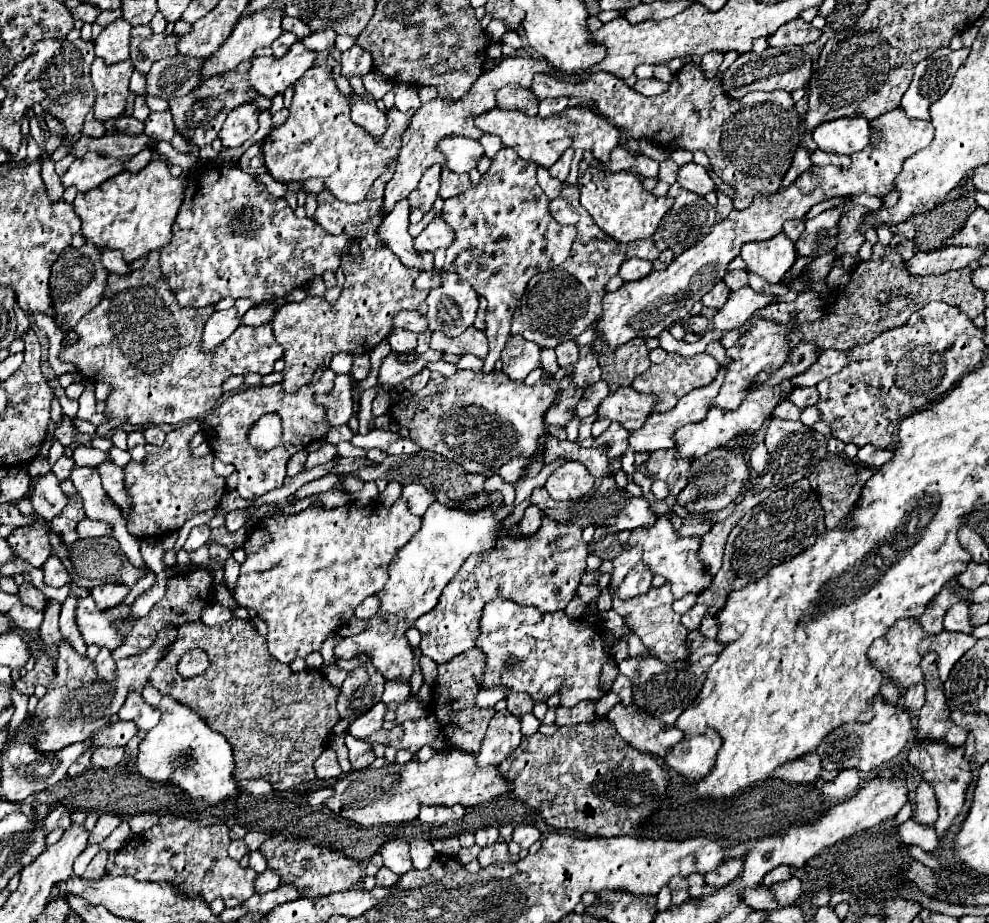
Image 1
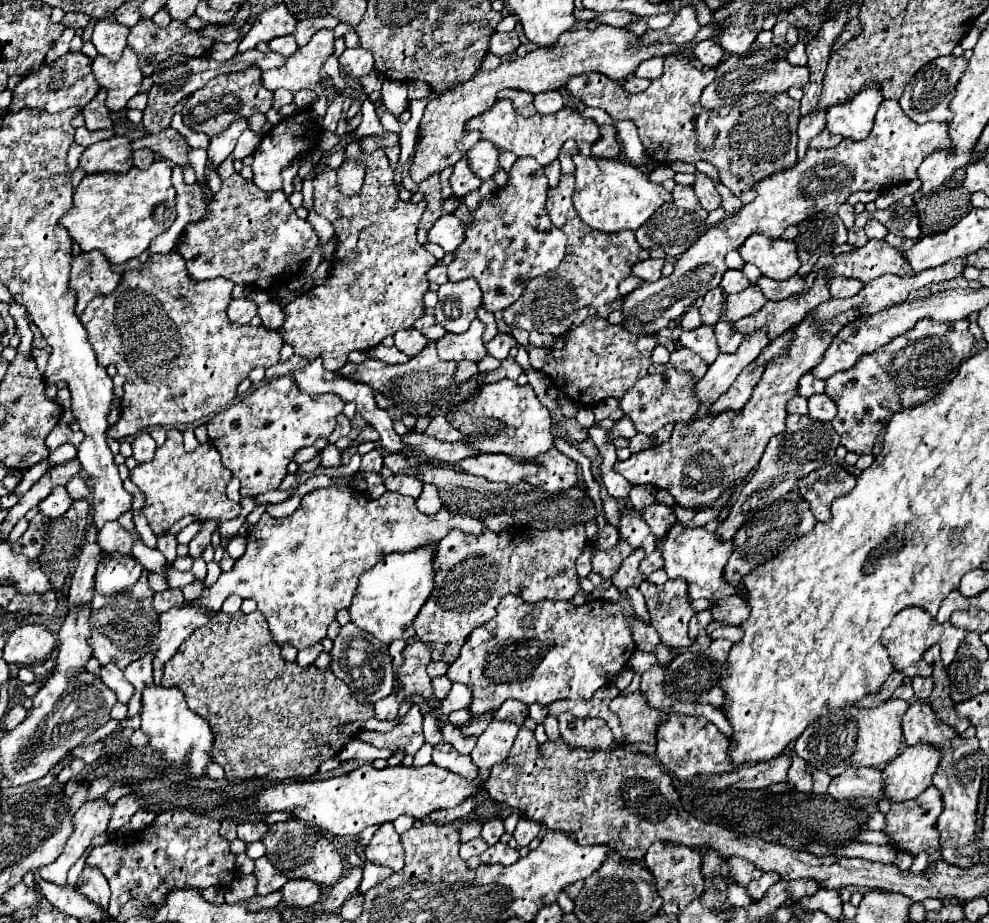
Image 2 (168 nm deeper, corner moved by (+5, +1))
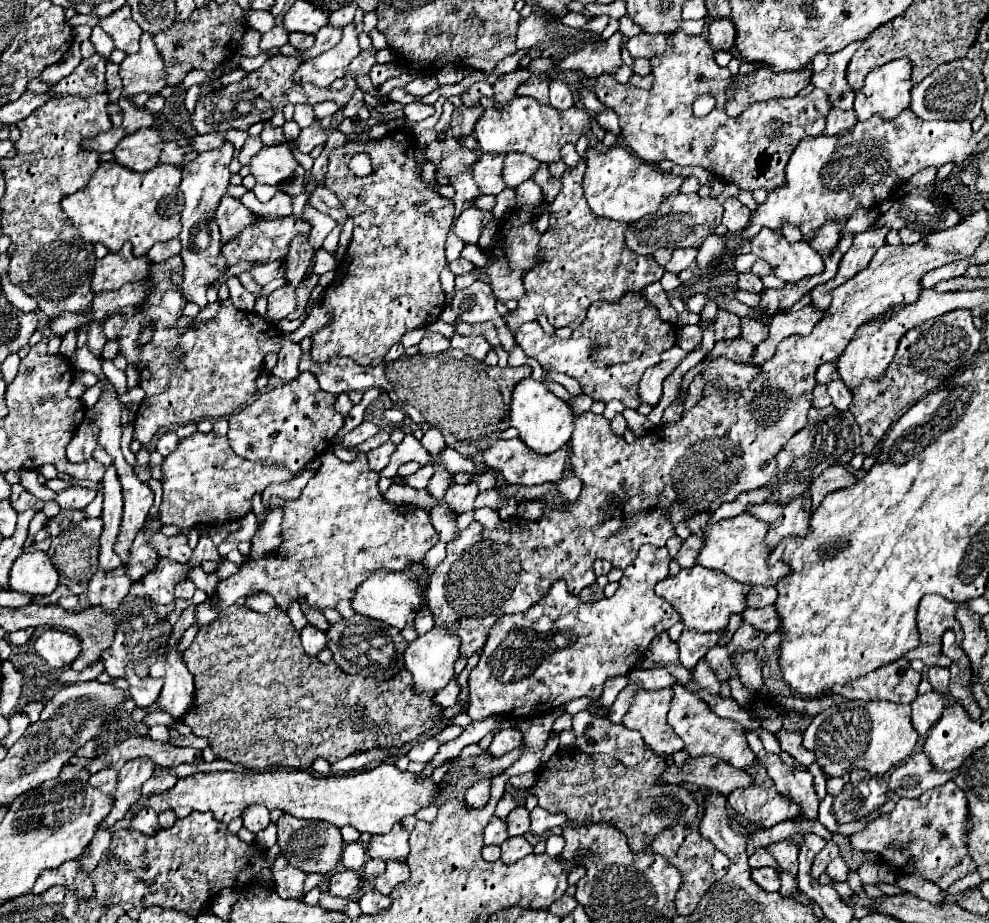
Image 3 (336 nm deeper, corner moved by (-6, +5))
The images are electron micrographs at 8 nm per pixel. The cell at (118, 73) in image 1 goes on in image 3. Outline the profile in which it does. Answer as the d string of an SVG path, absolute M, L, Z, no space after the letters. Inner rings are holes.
M143 33L141 49L121 61L119 75L123 79L123 91L127 97L137 93L155 95L165 87L165 65L155 49L151 33Z

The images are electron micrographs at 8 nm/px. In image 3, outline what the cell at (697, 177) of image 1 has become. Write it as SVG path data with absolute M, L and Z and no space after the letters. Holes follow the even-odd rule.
M727 197L725 203L723 203L723 225L735 233L735 231L741 231L743 225L747 225L747 221L751 219L751 211L739 203L737 197Z

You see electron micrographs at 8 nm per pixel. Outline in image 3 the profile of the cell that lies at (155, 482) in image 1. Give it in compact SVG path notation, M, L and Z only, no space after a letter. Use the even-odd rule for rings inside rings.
M193 433L185 439L179 441L179 447L175 453L167 455L165 461L161 463L163 471L163 501L161 501L161 511L159 519L163 525L177 525L181 529L195 527L195 525L215 525L215 523L225 523L225 521L237 521L245 513L251 511L251 497L255 493L261 493L267 485L271 483L281 483L289 479L287 469L279 467L263 467L253 461L245 461L241 457L235 457L233 449L229 447L227 437L217 437L215 433Z

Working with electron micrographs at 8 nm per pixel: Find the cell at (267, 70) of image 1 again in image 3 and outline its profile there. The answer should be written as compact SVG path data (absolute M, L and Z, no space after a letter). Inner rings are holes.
M349 23L343 27L341 41L333 49L299 65L299 69L295 71L295 81L313 83L315 87L329 87L335 79L343 77L345 67L351 63L353 57L359 55L359 51L361 49L357 43L355 25Z

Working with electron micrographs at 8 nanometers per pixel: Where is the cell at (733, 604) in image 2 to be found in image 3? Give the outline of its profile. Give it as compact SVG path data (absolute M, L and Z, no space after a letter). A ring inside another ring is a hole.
M751 587L745 597L747 597L747 607L763 609L775 603L777 593L775 593L775 587Z

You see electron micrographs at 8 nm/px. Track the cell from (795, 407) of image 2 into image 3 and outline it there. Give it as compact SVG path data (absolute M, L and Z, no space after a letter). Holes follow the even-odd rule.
M815 385L815 389L813 389L813 407L823 409L827 405L831 405L831 397L827 395L825 385Z

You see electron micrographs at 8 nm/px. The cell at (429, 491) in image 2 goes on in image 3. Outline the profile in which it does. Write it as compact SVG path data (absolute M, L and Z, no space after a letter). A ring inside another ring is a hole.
M469 483L469 485L451 485L443 497L443 501L449 505L449 509L453 509L455 513L465 513L473 509L473 501L477 497L479 489Z

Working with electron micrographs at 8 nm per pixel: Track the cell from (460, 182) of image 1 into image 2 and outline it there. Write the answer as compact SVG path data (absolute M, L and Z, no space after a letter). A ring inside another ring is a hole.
M460 159L456 165L454 165L454 173L450 177L450 183L452 183L452 191L454 191L454 197L464 197L468 195L470 191L474 189L480 189L482 185L482 179L476 177L468 165L468 159Z

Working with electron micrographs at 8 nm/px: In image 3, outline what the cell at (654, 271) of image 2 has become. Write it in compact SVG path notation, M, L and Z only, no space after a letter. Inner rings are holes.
M675 249L673 257L665 265L665 271L679 273L679 271L687 269L695 261L695 257L697 257L697 249Z

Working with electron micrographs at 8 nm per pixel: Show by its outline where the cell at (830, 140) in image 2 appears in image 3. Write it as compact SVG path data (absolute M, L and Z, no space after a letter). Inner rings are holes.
M831 109L829 115L827 115L827 127L823 131L825 137L831 137L831 135L841 135L849 129L855 127L855 115L853 115L853 109L849 111L841 111L841 109Z

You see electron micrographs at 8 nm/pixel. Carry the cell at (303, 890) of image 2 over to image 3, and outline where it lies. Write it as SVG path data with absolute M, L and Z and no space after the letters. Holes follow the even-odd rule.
M339 871L331 875L331 885L327 887L327 891L335 897L351 897L361 887L363 887L363 881L355 871Z

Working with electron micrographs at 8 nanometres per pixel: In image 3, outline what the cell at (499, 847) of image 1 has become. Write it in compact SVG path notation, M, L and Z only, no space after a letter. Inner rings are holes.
M509 837L501 845L501 861L503 863L515 863L531 853L533 853L533 845L525 837Z

